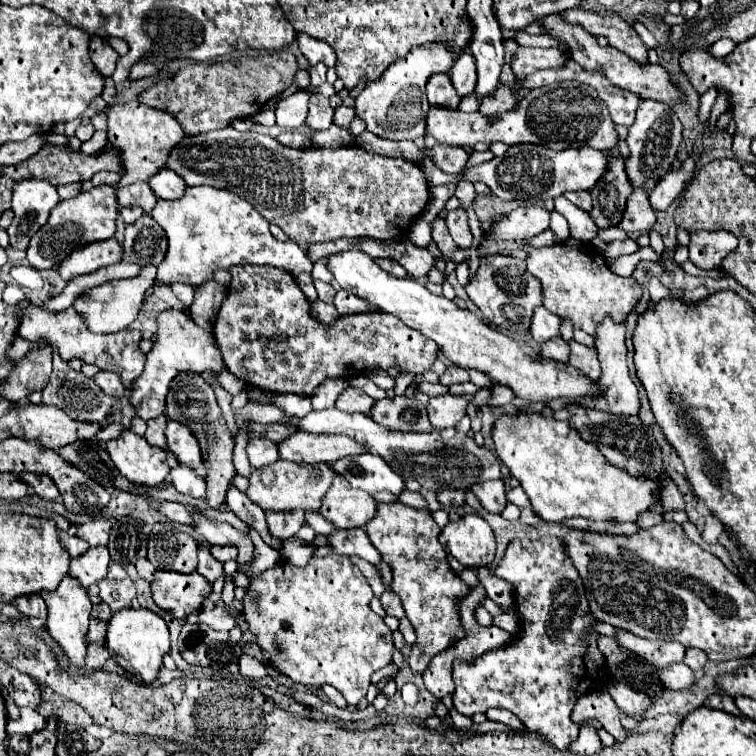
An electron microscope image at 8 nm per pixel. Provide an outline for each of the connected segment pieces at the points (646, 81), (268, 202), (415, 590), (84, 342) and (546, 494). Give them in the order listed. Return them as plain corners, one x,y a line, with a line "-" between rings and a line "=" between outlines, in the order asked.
552,13
552,15
544,15
540,19
536,19
534,23
538,23
546,35
550,35
552,39
558,39
560,43
564,43
570,53
572,53
572,59
584,67
584,69
590,69
590,71
602,71
606,75
606,79
612,83
612,85
618,85
622,89
628,89
640,97
650,97
650,99
658,99
658,101
674,101
678,99
678,91
674,89
674,85
670,83
668,79
668,73
664,71
662,65
636,65
636,61
630,61
630,57
624,57
624,53
620,53
618,49
614,47
600,47
596,37
590,35
588,31
584,31
580,25
574,25
574,23
568,23
560,13
=
234,127
184,137
168,157
168,169
176,171
186,185
210,185
240,195
270,223
278,225
294,243
308,247
310,243
324,243
340,237
370,237
376,241
406,237
412,221
424,211
428,203
428,183
424,171
402,157
374,155
358,145
340,149
292,149
280,145
276,139
254,133
236,131
=
378,503
376,517
366,525
372,545
380,551
382,561
392,567
394,581
390,589
402,599
406,617
416,629
418,639
408,659
408,665
414,673
424,673
434,655
446,651
464,637
456,605
470,587
462,583
450,569
446,551
438,541
440,531
442,529
434,523
430,511
414,509
402,503
=
68,307
66,311
60,311
58,315
56,313
44,313
40,309
30,309
26,313
26,317
22,319
22,325
18,327
18,335
28,339
28,341
34,341
34,343
46,341
48,345
54,345
64,361
80,359
82,363
96,365
104,371
114,371
120,375
124,387
128,387
136,379
136,375
142,373
144,363
146,363
146,355
138,347
138,343
142,339
140,331
122,329
122,333
96,335
86,327
82,315
78,315
74,311
74,307
=
522,411
500,415
492,427
492,441
510,475
520,481
534,513
548,523
560,523
566,517
636,521
640,511
654,505
652,491
656,491
656,485
610,465
596,445
584,441
568,421

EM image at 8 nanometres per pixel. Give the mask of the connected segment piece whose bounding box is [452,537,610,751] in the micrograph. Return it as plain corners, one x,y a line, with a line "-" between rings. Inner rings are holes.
538,537
538,539
514,539
496,567
496,577
508,581
514,589
514,609
520,625
520,633
510,639
504,647
488,651
474,661
452,663
452,679
456,685
454,691
454,709
462,715
472,717
474,713
486,713
492,707
512,711
524,725
526,731
540,733
556,749
566,751
568,745
578,737
579,726
570,719
572,707
578,699
578,687
588,691
592,685
602,685
610,675
610,669
604,661
604,655
598,649
600,633
592,631
596,619
590,615
588,599
582,587
582,581
568,561
568,555
562,549
562,539
558,537

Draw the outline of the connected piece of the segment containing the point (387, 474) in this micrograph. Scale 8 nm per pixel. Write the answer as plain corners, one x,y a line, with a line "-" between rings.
360,453
352,457
342,457
330,465
334,473
350,481
352,487
364,489
368,493
392,491
400,495
404,491
404,481
396,475
380,455

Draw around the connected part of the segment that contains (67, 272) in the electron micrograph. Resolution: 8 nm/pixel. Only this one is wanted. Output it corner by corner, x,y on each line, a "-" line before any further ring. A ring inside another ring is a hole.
116,239
96,241
96,245
86,245
84,249
78,249
76,253
72,253
72,257
64,259
64,263
60,263
58,273
62,279
68,281
76,275
94,273
100,267
114,265
120,259
122,259
122,247
118,245

